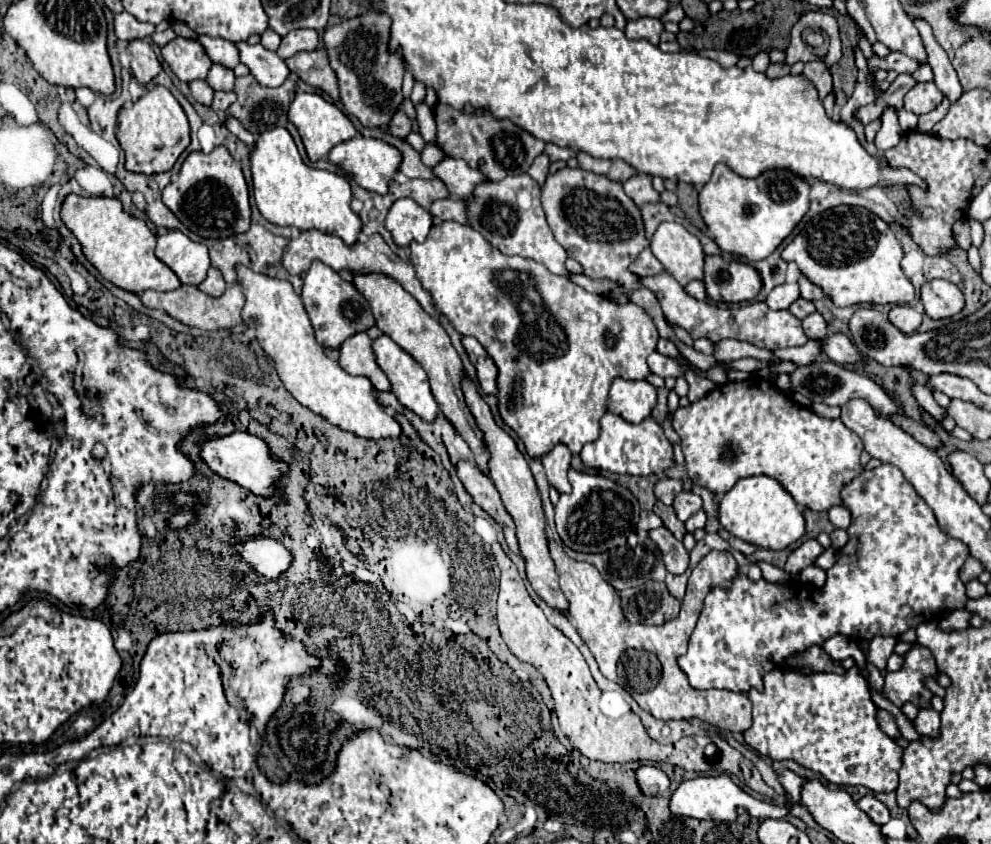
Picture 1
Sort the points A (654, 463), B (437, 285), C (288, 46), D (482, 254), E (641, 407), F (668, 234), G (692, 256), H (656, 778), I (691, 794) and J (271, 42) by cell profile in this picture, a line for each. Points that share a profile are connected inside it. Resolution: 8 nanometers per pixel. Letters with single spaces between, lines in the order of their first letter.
A
B D
C
E
F G
H
I
J

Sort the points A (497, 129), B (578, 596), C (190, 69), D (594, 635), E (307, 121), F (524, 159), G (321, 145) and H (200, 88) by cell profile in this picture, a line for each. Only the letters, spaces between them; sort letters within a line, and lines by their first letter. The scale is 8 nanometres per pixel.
A F
B D
C
E G
H

